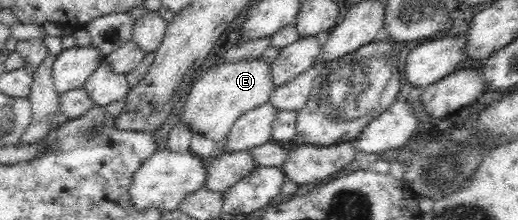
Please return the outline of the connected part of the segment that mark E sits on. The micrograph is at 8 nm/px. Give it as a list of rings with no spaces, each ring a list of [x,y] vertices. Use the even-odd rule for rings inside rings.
[[[260,57],[221,62],[197,76],[183,104],[180,122],[185,123],[192,134],[201,135],[213,142],[225,141],[233,123],[245,112],[265,104],[276,87],[270,64]]]

